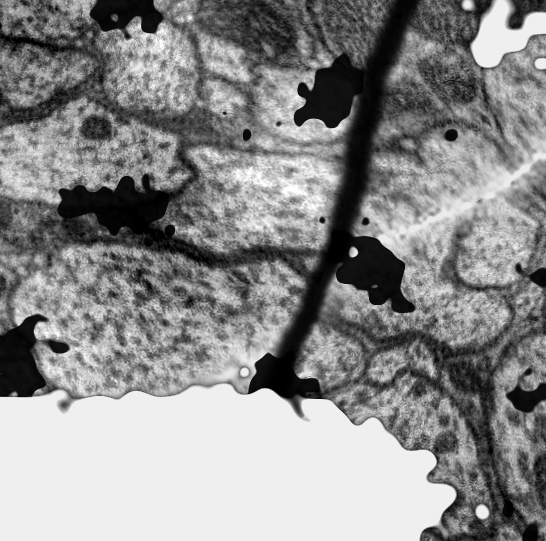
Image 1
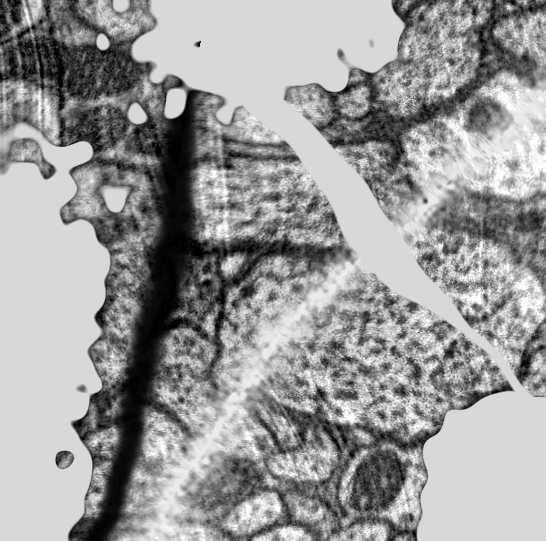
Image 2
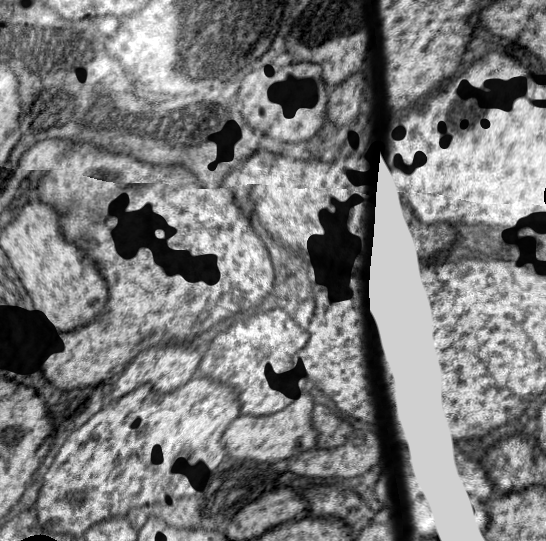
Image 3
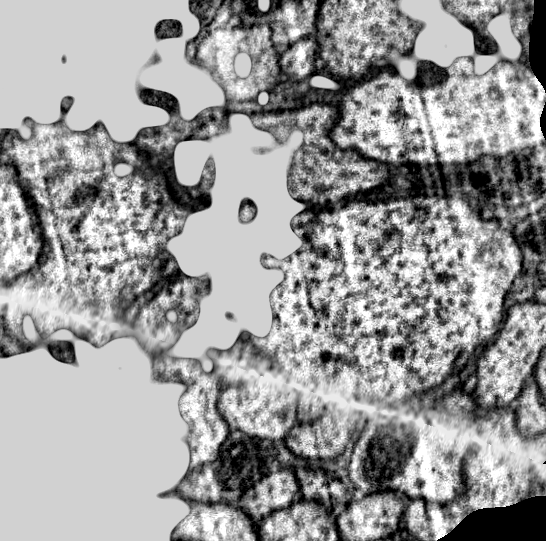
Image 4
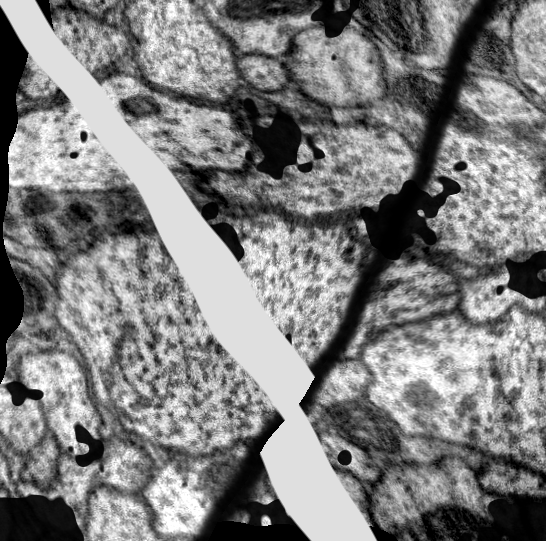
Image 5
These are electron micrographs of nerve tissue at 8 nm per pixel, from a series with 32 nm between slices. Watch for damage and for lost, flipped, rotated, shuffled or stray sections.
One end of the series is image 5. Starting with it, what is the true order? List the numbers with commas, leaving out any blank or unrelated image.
5, 3, 2, 4, 1

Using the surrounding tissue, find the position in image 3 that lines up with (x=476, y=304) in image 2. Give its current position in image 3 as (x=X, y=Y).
(x=506, y=312)

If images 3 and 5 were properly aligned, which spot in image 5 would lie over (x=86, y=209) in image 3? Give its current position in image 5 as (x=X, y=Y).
(x=519, y=136)

